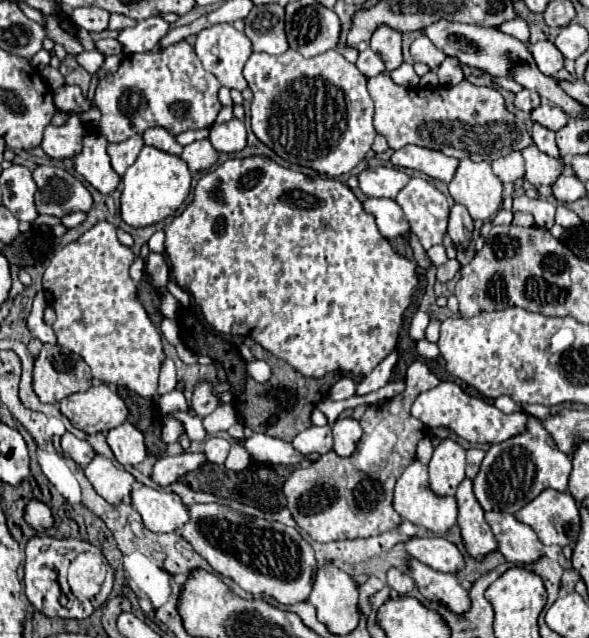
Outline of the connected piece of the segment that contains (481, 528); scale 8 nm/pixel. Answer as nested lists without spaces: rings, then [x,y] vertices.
[[[464,479],[458,485],[456,501],[458,501],[458,525],[462,529],[466,551],[476,559],[488,555],[490,551],[496,551],[498,543],[490,533],[490,525],[486,525],[484,521],[484,509],[480,507],[474,495],[472,479]]]

